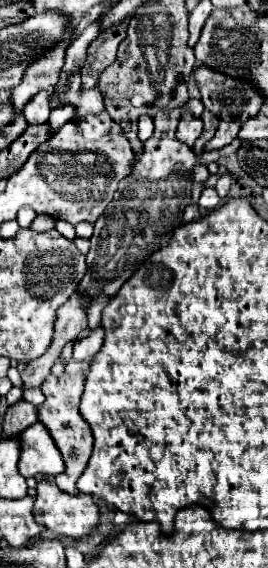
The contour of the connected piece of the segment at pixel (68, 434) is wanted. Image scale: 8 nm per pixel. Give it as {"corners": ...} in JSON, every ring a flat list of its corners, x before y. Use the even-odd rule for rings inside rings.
{"corners":[[63,372,61,376,49,374,41,386,41,392,45,394,45,402,37,406,39,422,43,422,43,426,49,430,51,438,65,458,67,472,63,472,63,476,61,474,55,476,55,484,67,492,75,492,75,482,79,474,85,470,93,450,94,438,91,428,87,426,79,411,83,388,85,388,85,374,67,374,67,372]]}

